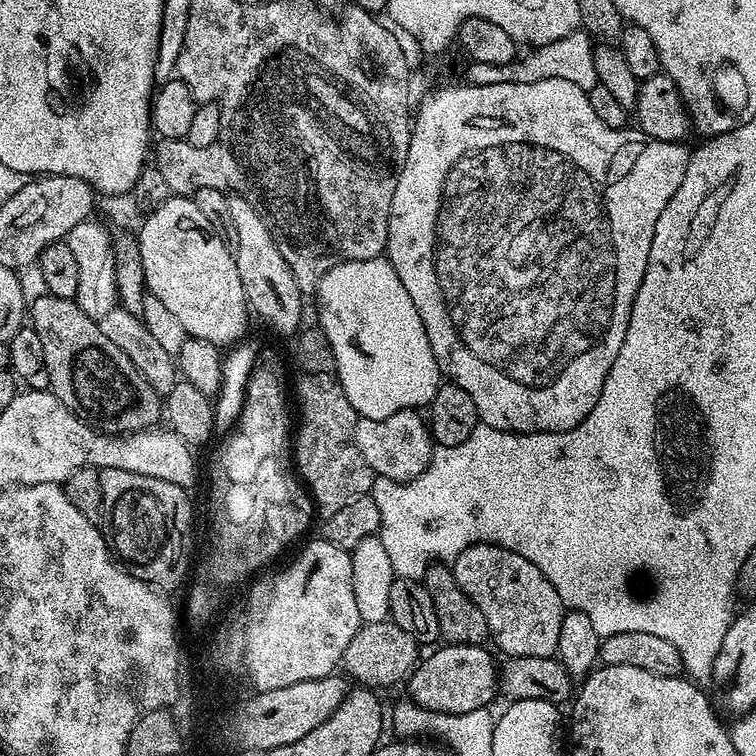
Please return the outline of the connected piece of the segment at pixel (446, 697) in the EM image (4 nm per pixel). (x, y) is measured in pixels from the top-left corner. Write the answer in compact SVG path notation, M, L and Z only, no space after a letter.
M449 644L437 647L428 657L421 659L407 677L407 695L418 706L426 706L426 710L434 710L442 714L470 714L470 710L488 708L491 700L498 696L498 660L491 656L482 644Z

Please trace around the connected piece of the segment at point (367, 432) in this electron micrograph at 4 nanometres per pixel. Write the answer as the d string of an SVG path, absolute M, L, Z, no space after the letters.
M407 408L381 420L357 419L356 445L376 476L405 481L418 478L426 471L432 461L434 441L425 417L423 420L420 415L419 411Z

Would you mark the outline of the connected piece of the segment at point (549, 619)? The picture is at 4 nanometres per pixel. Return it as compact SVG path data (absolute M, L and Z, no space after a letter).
M472 544L451 561L450 567L458 586L482 610L491 643L497 644L505 657L546 658L556 656L558 633L562 630L565 606L558 590L550 586L546 574L526 562L522 554L497 544Z

